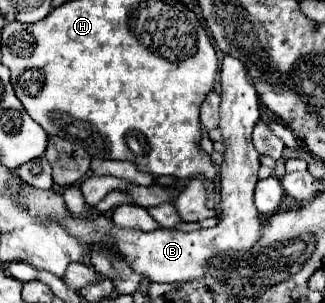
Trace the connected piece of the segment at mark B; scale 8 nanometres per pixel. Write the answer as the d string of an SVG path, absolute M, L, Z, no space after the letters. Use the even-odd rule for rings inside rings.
M224 55L222 59L222 71L220 71L220 133L224 137L224 145L226 145L226 153L224 153L224 163L220 169L220 201L222 201L222 209L220 209L220 221L216 227L212 229L200 229L200 231L192 231L192 233L184 233L184 231L172 231L172 229L156 229L150 233L144 231L122 231L118 229L108 217L98 215L92 221L82 221L82 219L74 219L66 207L64 201L60 197L60 193L56 189L48 189L48 191L40 191L36 187L26 187L28 195L22 199L24 205L28 207L28 211L32 211L32 215L38 215L42 219L50 217L50 219L58 219L64 227L68 227L68 231L78 237L82 241L82 245L114 245L118 247L118 251L124 255L124 259L130 263L130 267L142 275L146 275L150 281L158 281L158 283L186 283L186 281L194 281L200 279L210 265L210 259L220 255L220 253L228 253L228 251L248 251L256 245L256 241L262 235L262 227L264 227L264 219L260 217L258 209L254 207L252 201L252 193L254 187L258 183L258 151L252 145L252 129L254 123L260 119L260 103L258 103L258 93L254 89L254 85L250 83L250 75L248 69L244 67L244 63L240 59L234 59L232 55Z

